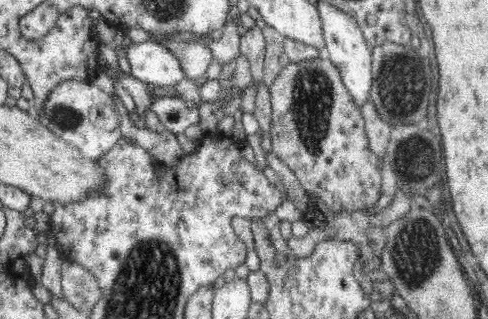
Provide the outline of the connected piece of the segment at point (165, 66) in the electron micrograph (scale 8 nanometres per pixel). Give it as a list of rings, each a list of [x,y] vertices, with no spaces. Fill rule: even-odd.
[[[155,40],[133,42],[129,46],[115,44],[117,48],[125,49],[127,63],[131,67],[130,74],[139,81],[160,85],[162,88],[173,88],[181,79],[187,78],[179,60]]]

